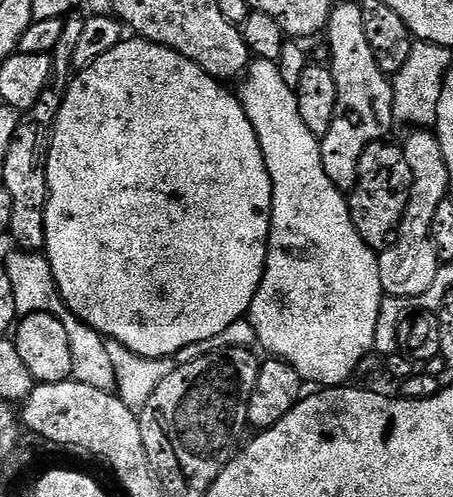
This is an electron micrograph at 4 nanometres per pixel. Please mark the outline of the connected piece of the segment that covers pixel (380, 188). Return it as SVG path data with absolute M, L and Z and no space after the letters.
M388 138L376 140L362 150L362 158L358 162L358 182L346 196L350 218L362 242L366 242L366 246L373 248L377 254L386 251L398 238L412 185L410 165L406 163L403 147L390 141Z

